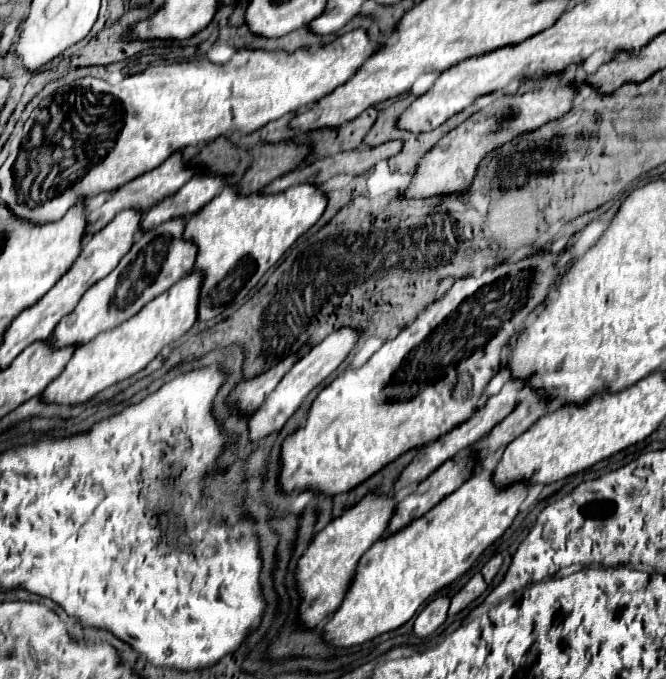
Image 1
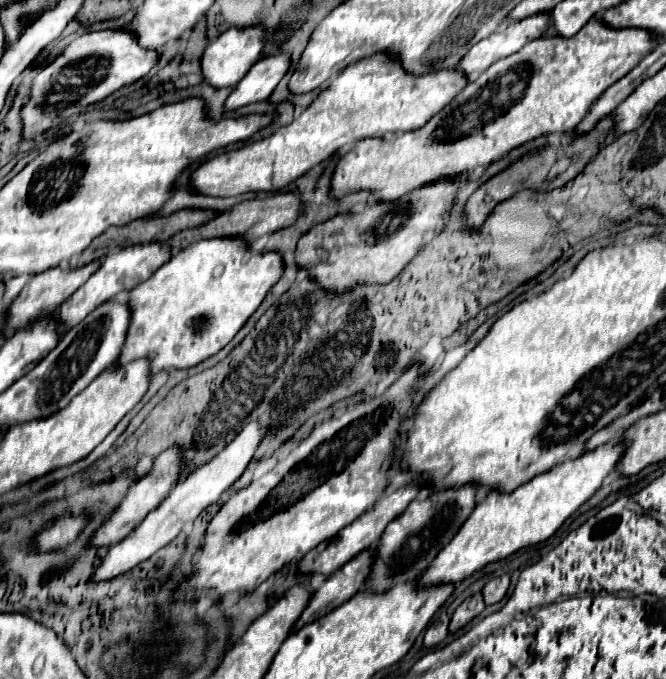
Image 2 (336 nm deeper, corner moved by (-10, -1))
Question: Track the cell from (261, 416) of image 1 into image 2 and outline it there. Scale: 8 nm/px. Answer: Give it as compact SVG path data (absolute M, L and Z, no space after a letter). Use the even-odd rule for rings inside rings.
M248 423L242 433L220 453L216 455L216 459L212 459L208 465L196 469L192 475L188 475L182 483L178 483L170 495L154 509L148 513L148 517L128 535L124 537L120 543L116 543L114 547L108 549L106 557L100 561L100 565L96 567L96 571L90 577L90 585L98 585L104 581L112 581L128 571L132 571L134 567L138 567L142 561L150 559L158 549L162 549L164 545L168 545L182 529L186 529L208 505L216 503L220 499L220 495L246 471L252 453L256 451L256 447L260 445L262 439L262 431L258 423Z

